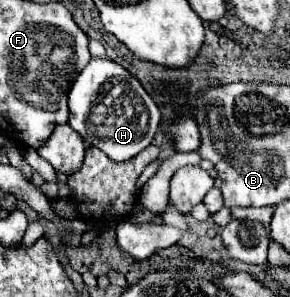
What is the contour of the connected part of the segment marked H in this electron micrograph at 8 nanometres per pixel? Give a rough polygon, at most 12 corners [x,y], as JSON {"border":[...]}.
{"border":[[91,58],[69,92],[69,126],[115,162],[161,126],[127,68]]}

